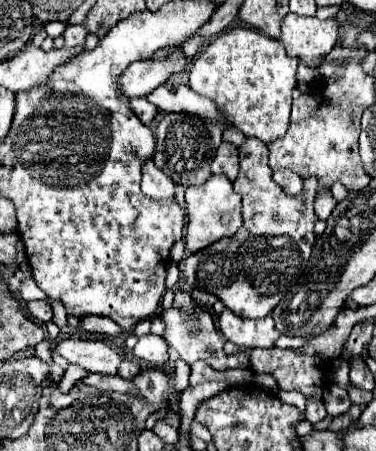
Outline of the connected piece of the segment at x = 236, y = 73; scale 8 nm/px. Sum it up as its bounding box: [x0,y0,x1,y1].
[189,28,297,144]

